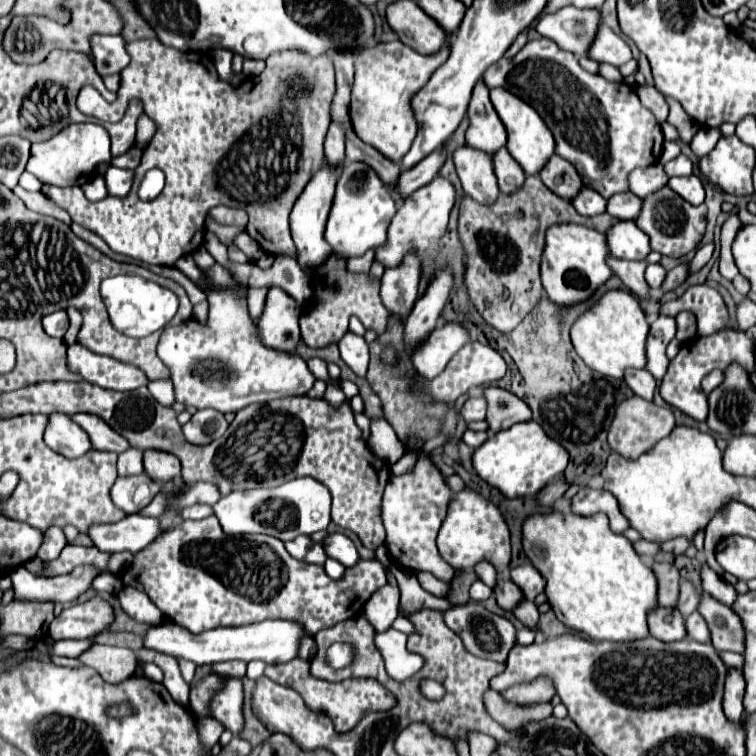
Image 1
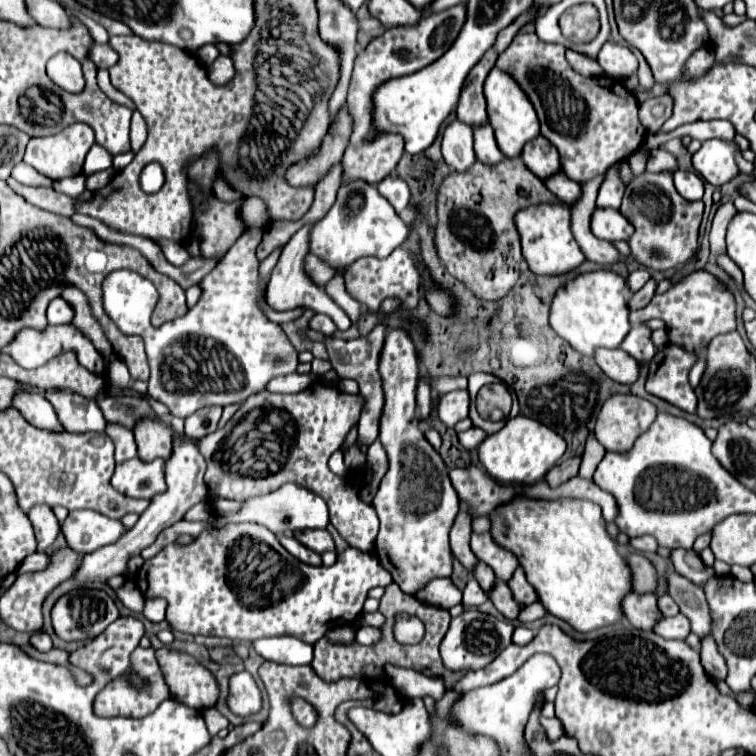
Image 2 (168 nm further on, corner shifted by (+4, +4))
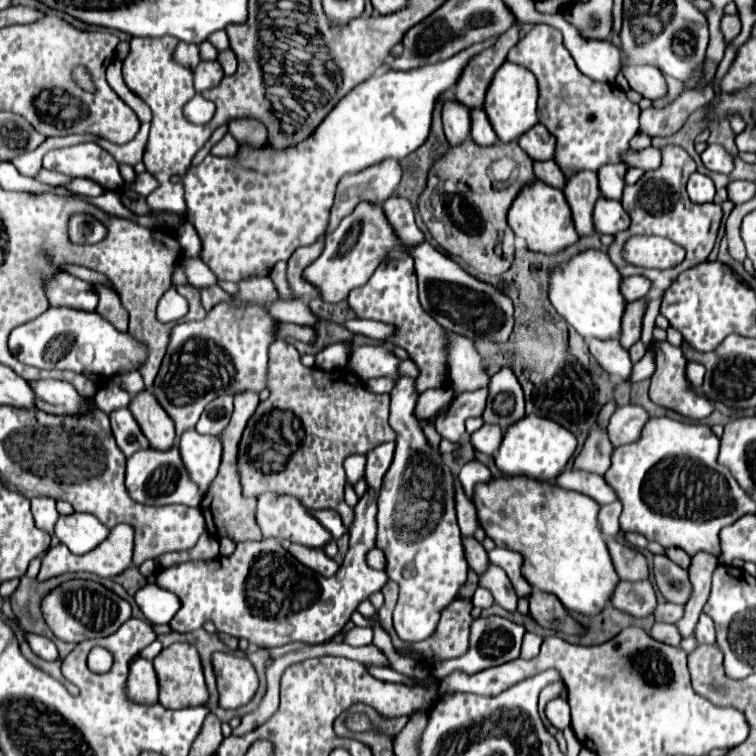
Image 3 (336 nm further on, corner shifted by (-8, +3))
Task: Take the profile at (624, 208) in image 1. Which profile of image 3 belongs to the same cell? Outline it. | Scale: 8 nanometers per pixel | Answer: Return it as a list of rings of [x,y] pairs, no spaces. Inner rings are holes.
[[[604,165],[604,169],[600,169],[598,173],[598,181],[600,181],[600,193],[606,199],[620,199],[622,191],[624,191],[624,175],[626,175],[626,165]]]

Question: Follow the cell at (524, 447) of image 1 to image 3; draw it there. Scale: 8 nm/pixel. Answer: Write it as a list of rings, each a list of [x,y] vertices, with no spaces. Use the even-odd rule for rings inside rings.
[[[526,415],[524,419],[510,425],[510,429],[504,433],[504,441],[494,459],[504,475],[526,475],[540,481],[550,481],[562,473],[574,449],[576,449],[576,437],[572,437],[568,429],[556,425],[550,419],[538,415]]]

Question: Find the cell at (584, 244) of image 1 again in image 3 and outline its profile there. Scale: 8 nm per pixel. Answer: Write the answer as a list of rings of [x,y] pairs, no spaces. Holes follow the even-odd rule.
[[[532,181],[532,185],[524,185],[524,189],[512,201],[512,209],[508,211],[508,225],[516,237],[522,237],[528,249],[554,255],[560,249],[578,241],[578,233],[572,223],[570,207],[560,189],[552,189],[552,185],[544,185],[542,181]]]

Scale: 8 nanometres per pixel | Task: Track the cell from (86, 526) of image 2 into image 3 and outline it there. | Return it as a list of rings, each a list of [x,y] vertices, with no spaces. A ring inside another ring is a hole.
[[[72,513],[60,517],[54,525],[54,537],[64,543],[72,553],[84,555],[100,545],[108,537],[110,529],[100,525],[100,521],[90,513]]]

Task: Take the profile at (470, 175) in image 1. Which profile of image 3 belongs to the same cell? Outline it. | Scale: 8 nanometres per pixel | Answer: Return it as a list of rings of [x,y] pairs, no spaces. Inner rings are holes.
[[[444,101],[442,105],[442,125],[450,145],[458,145],[470,135],[470,113],[460,105],[460,101]]]

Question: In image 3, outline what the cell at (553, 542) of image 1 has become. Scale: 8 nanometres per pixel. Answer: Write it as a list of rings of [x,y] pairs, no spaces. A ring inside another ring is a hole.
[[[516,475],[516,477],[490,479],[488,483],[478,483],[474,487],[472,503],[476,505],[480,527],[496,543],[496,547],[512,549],[522,555],[524,579],[534,589],[556,595],[566,609],[578,611],[584,615],[598,615],[608,605],[610,595],[620,579],[614,571],[608,547],[598,527],[600,505],[596,501],[576,491],[564,491],[558,485],[550,485],[550,483],[536,481],[532,477]]]

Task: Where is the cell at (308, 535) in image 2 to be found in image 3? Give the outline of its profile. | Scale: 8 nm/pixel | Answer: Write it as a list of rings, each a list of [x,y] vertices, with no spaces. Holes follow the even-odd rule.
[[[262,493],[258,497],[258,507],[256,507],[256,521],[262,529],[264,537],[276,537],[278,541],[288,539],[298,545],[308,545],[308,547],[324,547],[332,535],[312,517],[312,513],[296,501],[296,497],[286,497],[280,493]]]

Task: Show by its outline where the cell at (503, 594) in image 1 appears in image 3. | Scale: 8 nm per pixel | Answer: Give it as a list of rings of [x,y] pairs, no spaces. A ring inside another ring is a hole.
[[[462,537],[462,541],[464,541],[464,557],[468,561],[468,567],[474,569],[478,575],[482,575],[490,563],[486,549],[474,537]]]

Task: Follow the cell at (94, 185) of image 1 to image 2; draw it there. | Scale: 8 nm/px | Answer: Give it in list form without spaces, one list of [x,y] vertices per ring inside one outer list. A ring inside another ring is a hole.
[[[70,176],[70,178],[62,178],[62,180],[54,180],[54,190],[64,192],[68,196],[80,196],[86,192],[86,176]]]

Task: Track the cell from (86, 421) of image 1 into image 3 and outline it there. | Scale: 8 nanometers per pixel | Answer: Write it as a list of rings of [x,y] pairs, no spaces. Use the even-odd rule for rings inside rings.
[[[44,379],[44,381],[28,381],[32,391],[36,393],[36,409],[54,415],[82,415],[88,411],[88,405],[82,405],[76,389],[64,381]]]

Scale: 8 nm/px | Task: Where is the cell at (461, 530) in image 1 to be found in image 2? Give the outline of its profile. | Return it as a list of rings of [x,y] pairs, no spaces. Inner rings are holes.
[[[472,532],[472,538],[470,538],[470,548],[472,552],[476,554],[476,558],[480,562],[486,562],[498,580],[510,580],[510,576],[514,574],[516,566],[518,566],[518,560],[512,552],[504,550],[502,546],[498,546],[494,540],[492,540],[492,534],[490,532],[482,532],[482,534],[476,534]]]

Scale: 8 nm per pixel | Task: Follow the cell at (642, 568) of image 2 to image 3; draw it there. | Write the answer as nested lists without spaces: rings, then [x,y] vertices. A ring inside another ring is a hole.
[[[606,539],[606,545],[612,553],[612,563],[616,565],[616,573],[622,581],[642,581],[648,579],[648,565],[640,551],[630,545],[618,543],[614,539]]]

